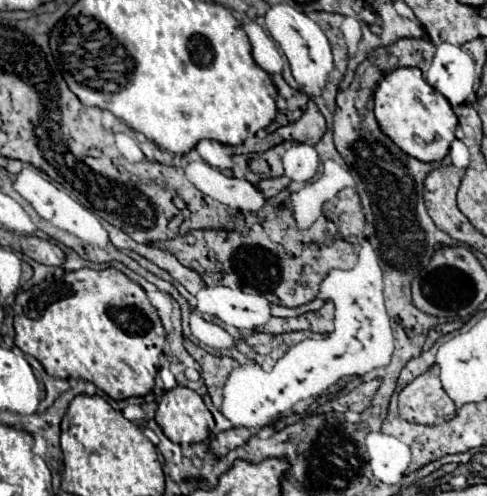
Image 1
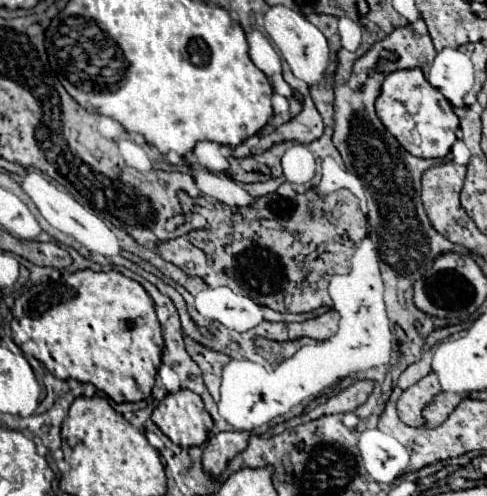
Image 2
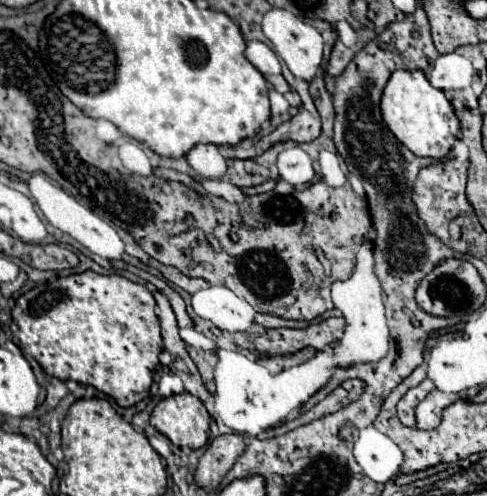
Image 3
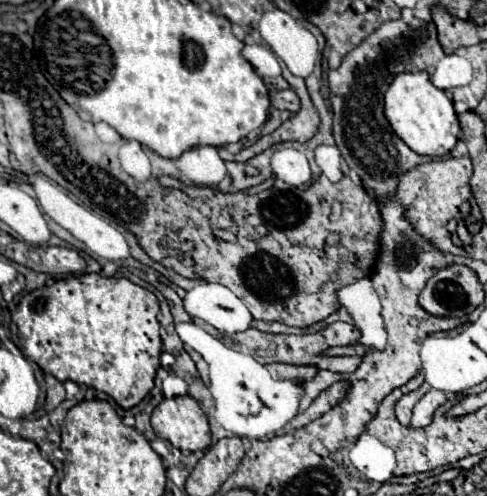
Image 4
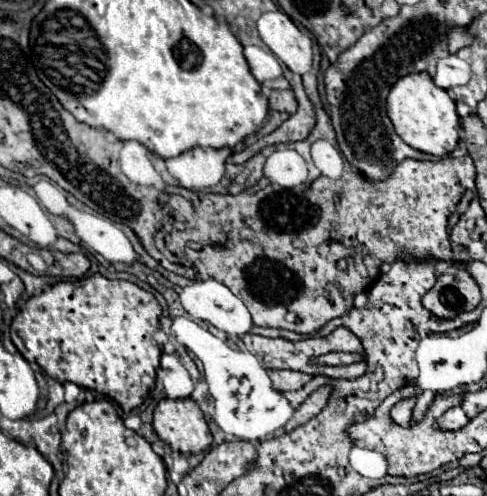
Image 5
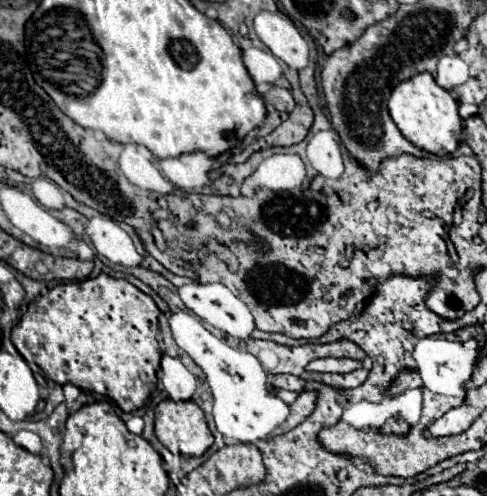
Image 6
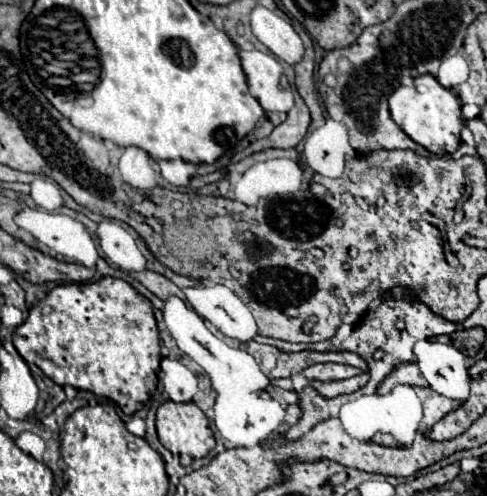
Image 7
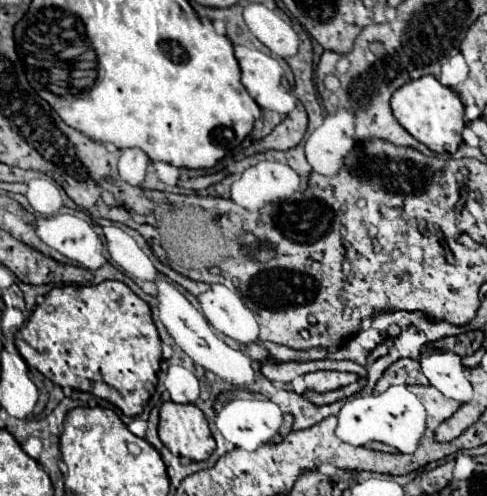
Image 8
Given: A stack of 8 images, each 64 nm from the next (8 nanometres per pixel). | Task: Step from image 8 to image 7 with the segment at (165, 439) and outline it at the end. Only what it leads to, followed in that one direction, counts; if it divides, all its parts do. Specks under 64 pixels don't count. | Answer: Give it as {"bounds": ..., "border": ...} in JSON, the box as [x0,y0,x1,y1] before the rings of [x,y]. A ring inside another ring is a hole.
{"bounds":[156,402,214,458],"border":[[[164,402],[159,406],[156,412],[156,431],[161,444],[175,455],[187,454],[192,458],[204,458],[214,446],[214,434],[208,426],[208,420],[204,416],[204,412],[194,404],[194,402]]]}

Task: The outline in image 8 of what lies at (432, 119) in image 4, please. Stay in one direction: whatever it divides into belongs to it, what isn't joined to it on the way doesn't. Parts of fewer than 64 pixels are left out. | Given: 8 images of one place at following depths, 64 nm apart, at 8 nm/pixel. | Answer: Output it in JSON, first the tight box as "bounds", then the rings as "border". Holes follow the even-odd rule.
{"bounds":[392,76,466,154],"border":[[[422,76],[420,80],[412,80],[396,90],[392,96],[392,110],[400,126],[406,128],[416,140],[426,144],[432,152],[454,154],[458,150],[462,130],[466,126],[464,104],[452,88],[442,86],[434,76]]]}

